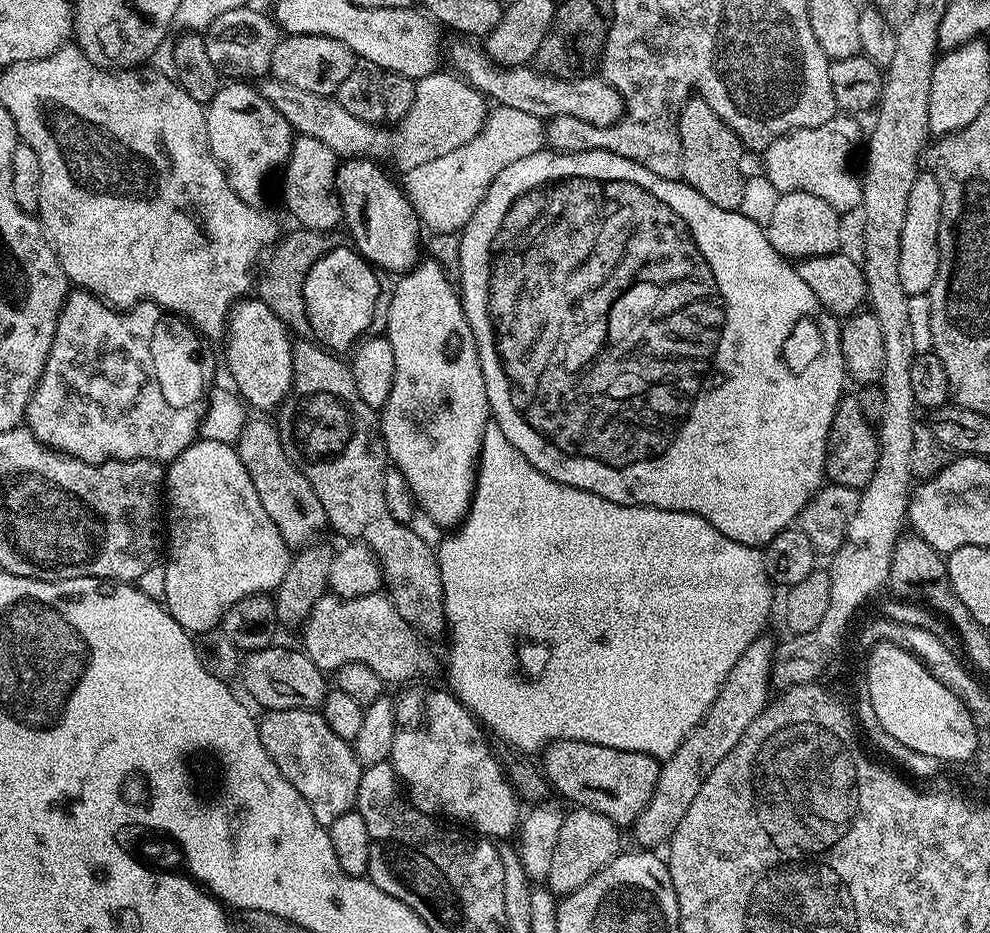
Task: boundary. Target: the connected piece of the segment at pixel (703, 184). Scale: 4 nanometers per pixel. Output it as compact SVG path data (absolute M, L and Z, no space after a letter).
M693 95L680 108L678 134L680 135L680 175L684 183L694 190L698 190L698 194L702 194L702 198L706 198L706 202L714 202L714 206L718 206L722 210L731 212L739 210L742 206L746 179L746 171L744 172L743 168L746 149L740 143L738 134L734 134L734 130L730 130L730 126L726 126L726 122L722 122L722 118L718 118L718 114L714 114L714 110L710 110L708 103L698 95Z

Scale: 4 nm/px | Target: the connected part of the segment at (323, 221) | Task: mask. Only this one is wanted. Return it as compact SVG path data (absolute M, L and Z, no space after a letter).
M297 135L292 141L292 152L288 155L287 164L283 165L284 172L284 200L288 203L288 208L292 211L292 216L297 220L301 229L309 232L331 233L339 229L342 224L340 214L340 195L336 192L336 170L338 167L338 157L330 146L323 142L318 142L318 138Z

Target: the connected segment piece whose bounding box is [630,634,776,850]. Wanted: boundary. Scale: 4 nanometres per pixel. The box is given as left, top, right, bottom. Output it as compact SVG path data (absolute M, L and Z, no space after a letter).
M762 634L746 648L745 653L738 658L733 670L727 675L722 690L718 690L718 698L714 698L704 721L685 738L682 746L678 746L678 750L669 760L661 763L660 777L654 794L630 826L630 832L640 843L637 845L641 849L655 849L655 844L663 845L674 834L678 822L682 822L686 810L690 810L690 802L694 802L694 794L698 794L710 770L714 770L714 766L718 766L718 762L722 762L722 758L726 758L730 750L734 750L746 726L750 726L750 722L758 718L758 714L762 714L768 707L768 688L773 687L772 662L775 645L775 639L772 640L768 634Z

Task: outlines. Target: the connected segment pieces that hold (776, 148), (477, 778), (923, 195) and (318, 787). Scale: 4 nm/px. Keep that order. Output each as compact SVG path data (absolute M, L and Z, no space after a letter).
M837 114L830 118L830 122L822 122L822 126L813 128L799 128L793 132L788 132L785 136L780 136L770 147L763 149L764 168L763 175L768 176L770 182L774 184L778 192L805 192L815 194L817 198L822 198L822 202L830 202L834 210L841 214L847 214L861 207L864 199L862 180L848 169L848 155L856 148L856 143L861 143L860 124L855 115Z
M412 688L401 701L397 701L398 727L392 743L390 757L392 768L407 787L408 784L412 787L410 802L419 812L425 812L433 818L455 822L457 825L469 824L470 827L477 828L477 830L472 830L484 838L508 836L511 832L513 835L522 819L521 797L509 783L505 765L503 763L500 765L496 761L496 756L492 753L491 746L488 745L489 737L485 729L481 727L476 717L452 695L451 691L443 691L427 692L424 688Z
M921 170L916 176L914 190L910 190L898 258L898 275L909 297L925 295L930 286L934 286L934 278L938 274L938 222L941 214L942 190L938 186L938 178L934 178L930 171Z
M295 708L294 710L268 710L263 715L264 717L262 715L259 717L258 723L262 746L266 746L266 754L270 754L274 766L282 770L282 778L286 778L286 782L290 782L290 786L294 786L294 790L298 790L298 794L306 798L306 806L310 806L317 822L327 826L334 822L334 818L342 818L342 814L353 811L358 798L358 782L362 765L360 759L356 757L355 747L349 741L338 738L338 734L334 734L334 730L326 726L323 711Z

